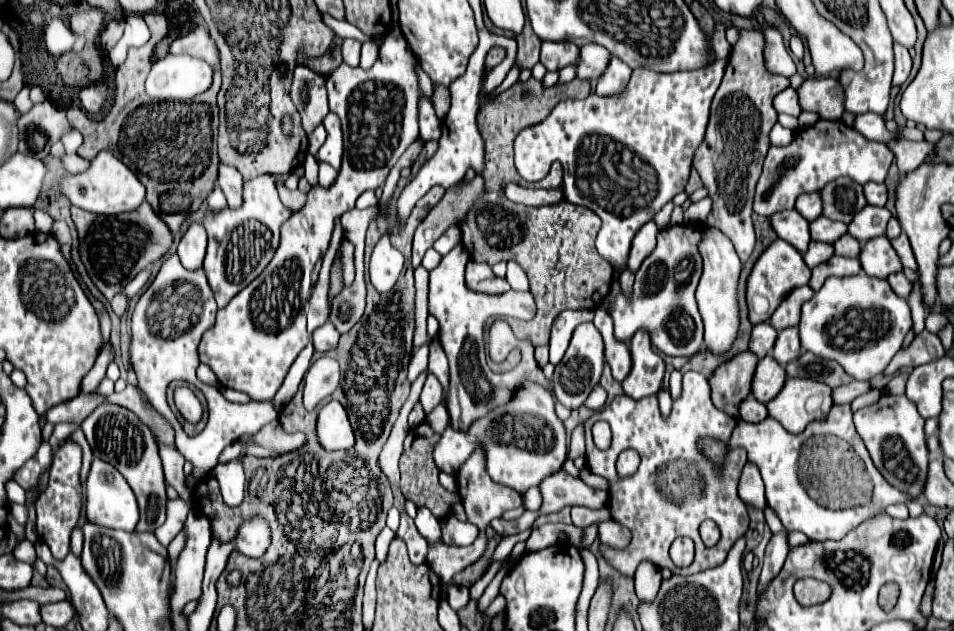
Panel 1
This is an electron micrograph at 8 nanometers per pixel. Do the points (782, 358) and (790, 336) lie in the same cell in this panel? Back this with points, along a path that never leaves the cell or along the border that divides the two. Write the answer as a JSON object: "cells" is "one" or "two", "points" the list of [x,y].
{"cells":"one","points":[[782,347]]}

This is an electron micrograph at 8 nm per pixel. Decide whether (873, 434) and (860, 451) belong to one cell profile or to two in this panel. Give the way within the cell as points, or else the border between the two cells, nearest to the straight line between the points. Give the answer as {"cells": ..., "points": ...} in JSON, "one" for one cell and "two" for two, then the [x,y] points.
{"cells":"two","points":[[852,414],[855,428],[863,439],[877,470],[885,477],[887,482],[890,482],[895,488],[898,488],[906,495],[911,496],[911,499]]}

